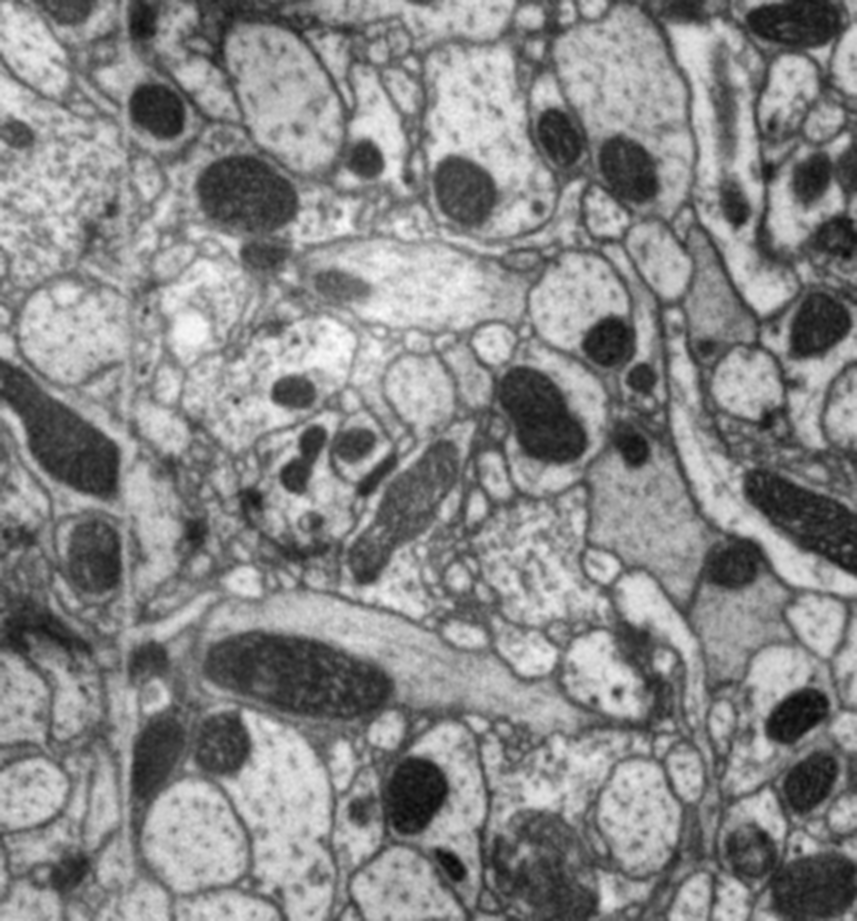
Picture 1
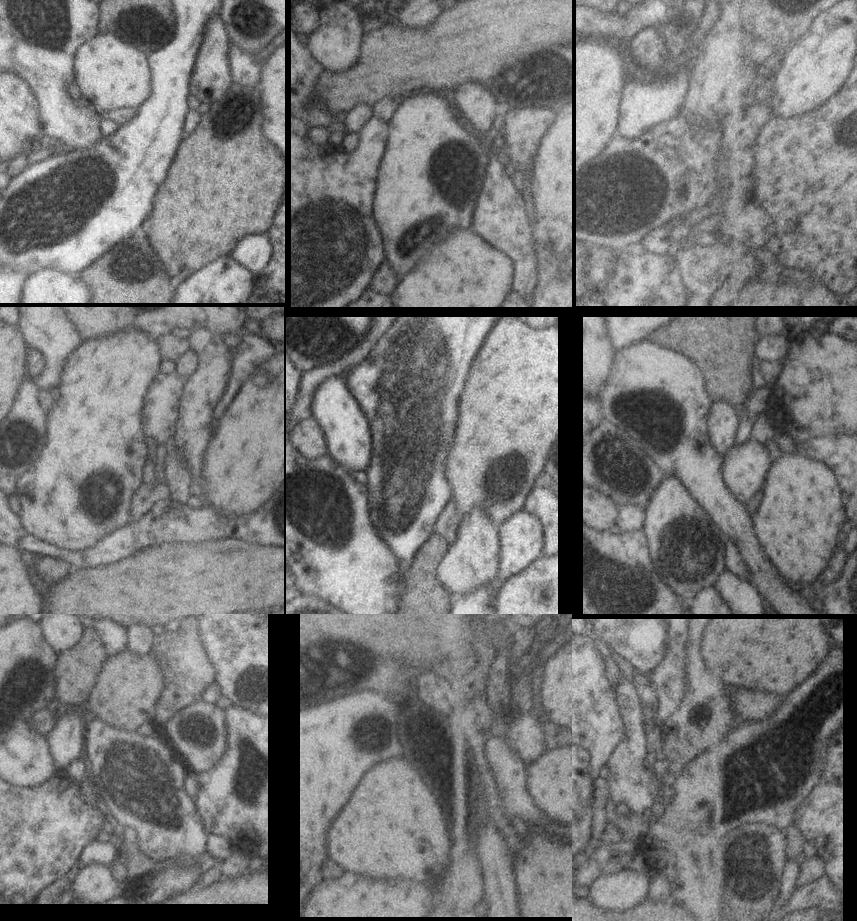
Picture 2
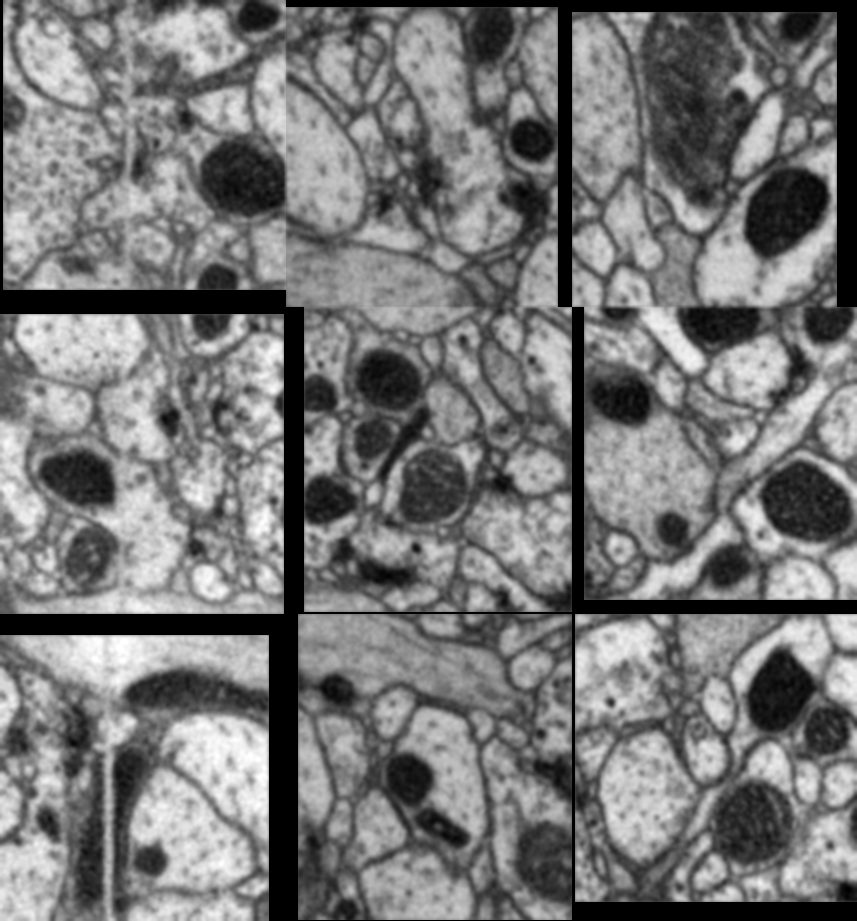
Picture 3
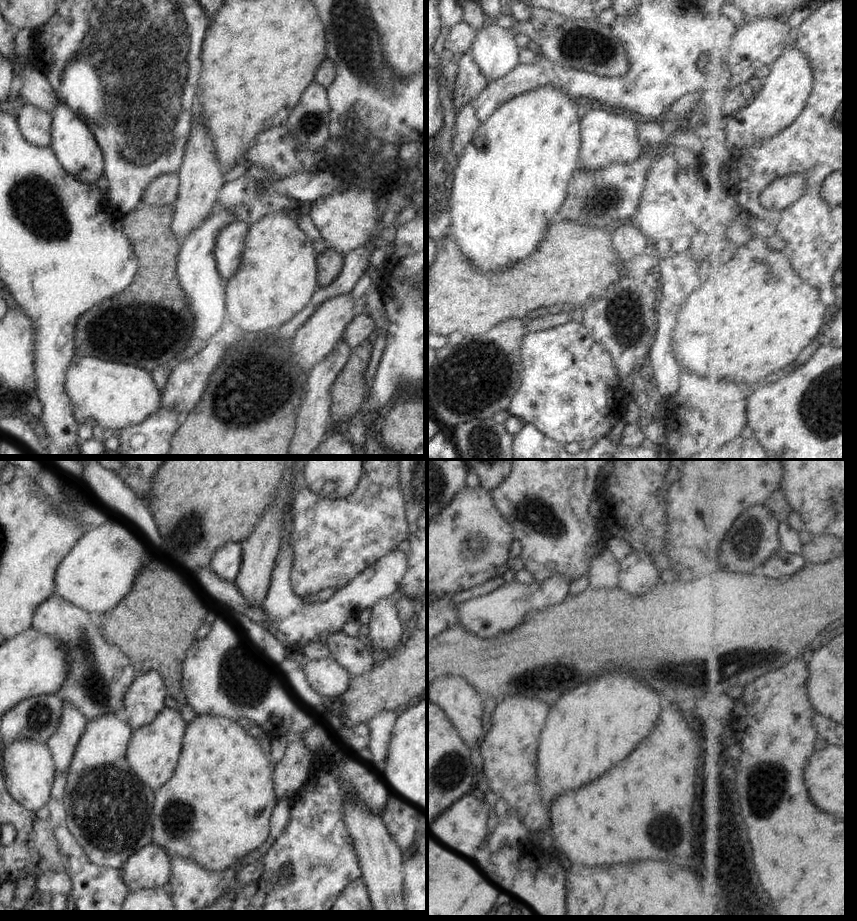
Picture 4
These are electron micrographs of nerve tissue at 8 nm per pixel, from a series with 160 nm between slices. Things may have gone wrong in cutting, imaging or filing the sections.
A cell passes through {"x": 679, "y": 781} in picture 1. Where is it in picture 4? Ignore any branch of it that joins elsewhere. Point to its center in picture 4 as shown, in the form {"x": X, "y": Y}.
{"x": 153, "y": 750}

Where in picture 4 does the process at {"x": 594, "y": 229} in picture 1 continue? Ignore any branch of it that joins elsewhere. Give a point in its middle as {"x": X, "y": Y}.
{"x": 229, "y": 247}

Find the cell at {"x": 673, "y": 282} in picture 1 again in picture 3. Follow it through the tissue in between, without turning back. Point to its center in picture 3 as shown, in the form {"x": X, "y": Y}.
{"x": 625, "y": 216}

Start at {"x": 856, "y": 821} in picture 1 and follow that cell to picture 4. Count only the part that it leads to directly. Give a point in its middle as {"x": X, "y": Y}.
{"x": 28, "y": 771}

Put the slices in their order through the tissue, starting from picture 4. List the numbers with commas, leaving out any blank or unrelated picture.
4, 3, 2, 1

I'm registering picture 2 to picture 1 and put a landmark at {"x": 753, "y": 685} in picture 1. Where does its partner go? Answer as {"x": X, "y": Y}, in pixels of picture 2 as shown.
{"x": 686, "y": 387}

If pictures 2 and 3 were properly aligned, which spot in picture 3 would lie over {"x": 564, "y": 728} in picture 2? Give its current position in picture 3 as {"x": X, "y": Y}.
{"x": 4, "y": 752}

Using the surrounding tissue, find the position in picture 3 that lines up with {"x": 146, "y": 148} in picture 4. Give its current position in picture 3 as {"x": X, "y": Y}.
{"x": 679, "y": 161}

